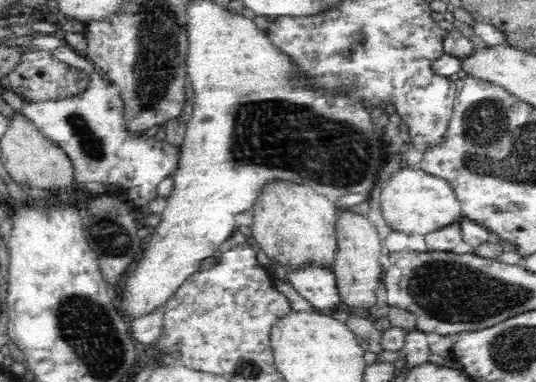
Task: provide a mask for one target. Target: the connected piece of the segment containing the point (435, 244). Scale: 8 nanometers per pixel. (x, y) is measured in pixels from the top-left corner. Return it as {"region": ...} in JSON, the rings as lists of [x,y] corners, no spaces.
{"region":[[[457,222],[429,230],[422,235],[422,238],[424,238],[424,242],[430,251],[446,251],[454,254],[471,252],[471,246],[464,242]]]}

